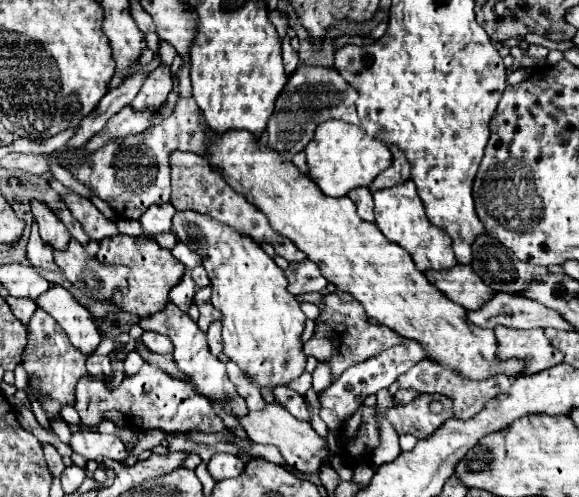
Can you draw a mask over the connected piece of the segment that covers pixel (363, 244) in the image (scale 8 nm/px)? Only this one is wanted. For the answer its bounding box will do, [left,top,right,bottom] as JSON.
[208,130,524,380]

